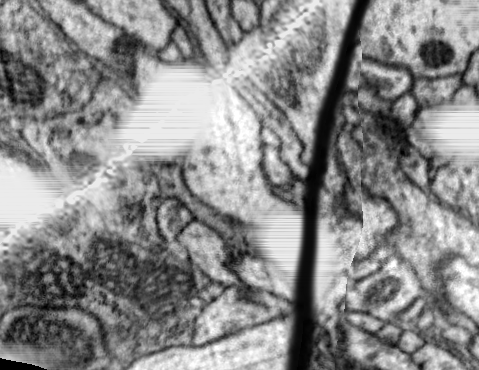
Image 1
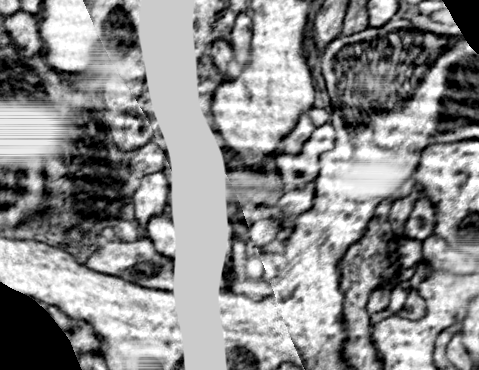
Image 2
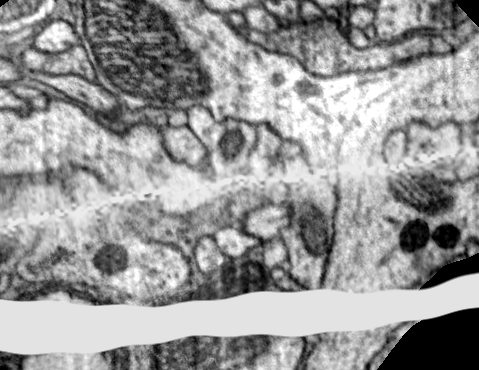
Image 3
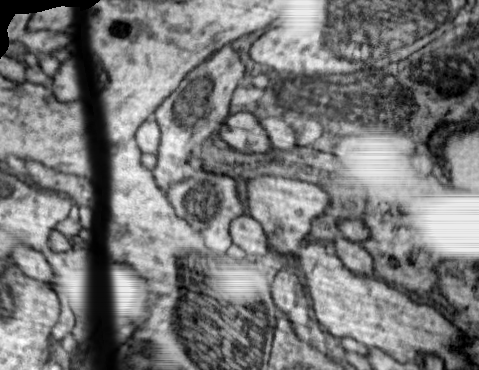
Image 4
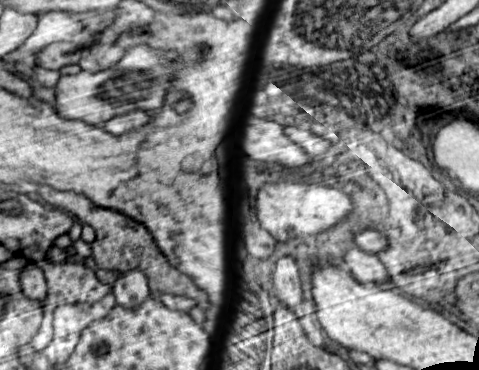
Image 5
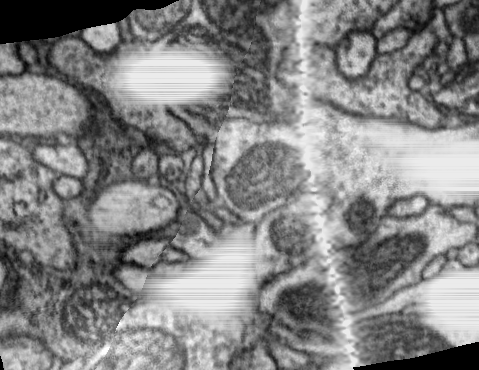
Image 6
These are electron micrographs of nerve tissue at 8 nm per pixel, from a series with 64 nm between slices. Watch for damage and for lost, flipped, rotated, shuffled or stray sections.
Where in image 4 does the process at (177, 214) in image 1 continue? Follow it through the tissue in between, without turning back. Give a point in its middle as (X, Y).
(310, 131)

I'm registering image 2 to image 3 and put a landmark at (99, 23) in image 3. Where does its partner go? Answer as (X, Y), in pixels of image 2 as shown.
(392, 44)

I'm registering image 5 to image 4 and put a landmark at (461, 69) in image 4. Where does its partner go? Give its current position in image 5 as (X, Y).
(431, 52)

